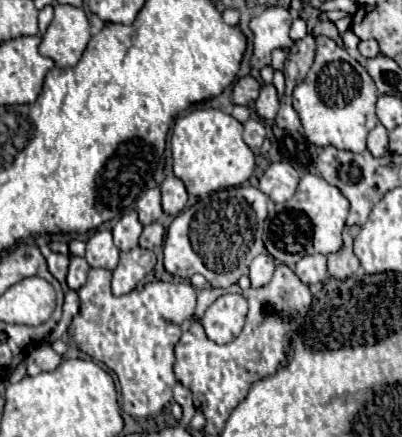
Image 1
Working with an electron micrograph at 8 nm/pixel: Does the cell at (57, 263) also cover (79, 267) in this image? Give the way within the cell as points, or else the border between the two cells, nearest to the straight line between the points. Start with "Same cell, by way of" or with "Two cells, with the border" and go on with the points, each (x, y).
Two cells, with the border (68, 289), (67, 274), (71, 258)

